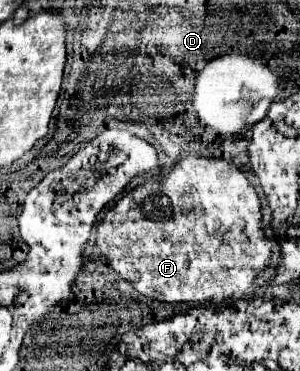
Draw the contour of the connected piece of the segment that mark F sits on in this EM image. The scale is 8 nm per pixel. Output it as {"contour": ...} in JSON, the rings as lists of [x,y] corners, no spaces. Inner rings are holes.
{"contour":[[[182,153],[180,159],[176,161],[174,169],[168,171],[164,177],[152,175],[138,189],[134,189],[132,193],[122,195],[122,199],[118,199],[114,209],[110,213],[106,213],[106,217],[98,223],[98,241],[96,241],[96,245],[106,255],[108,265],[112,265],[126,281],[130,281],[146,297],[168,301],[168,303],[192,301],[192,303],[198,303],[198,305],[208,305],[208,303],[210,305],[232,305],[238,299],[252,299],[254,297],[254,291],[252,291],[254,281],[256,281],[258,273],[262,273],[270,265],[270,255],[272,255],[272,245],[268,243],[268,237],[262,229],[262,205],[260,205],[256,189],[250,185],[246,175],[236,165],[232,165],[224,159],[206,159],[206,157],[198,157],[198,155],[190,155],[190,153]]]}

